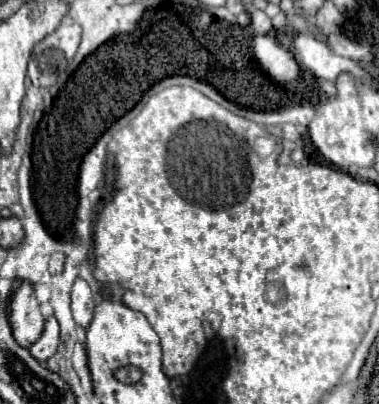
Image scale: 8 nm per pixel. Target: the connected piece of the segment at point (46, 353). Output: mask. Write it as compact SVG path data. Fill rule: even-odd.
M50 316L46 320L42 336L30 346L30 352L36 360L40 360L44 364L56 352L58 342L60 342L60 326L58 326L58 320L54 316Z

